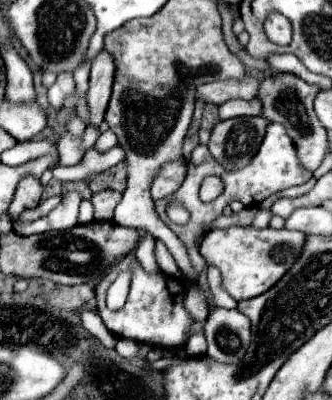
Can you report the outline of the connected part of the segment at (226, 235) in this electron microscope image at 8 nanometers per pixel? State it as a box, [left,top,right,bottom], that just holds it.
[201,226,305,302]

